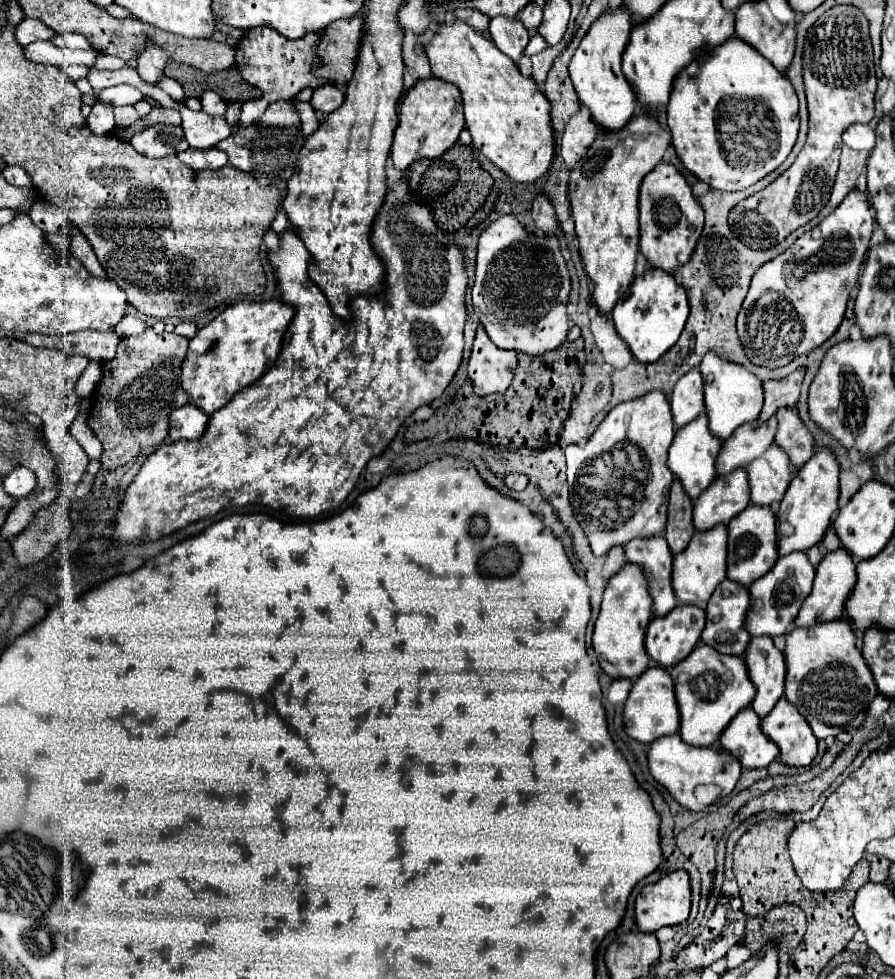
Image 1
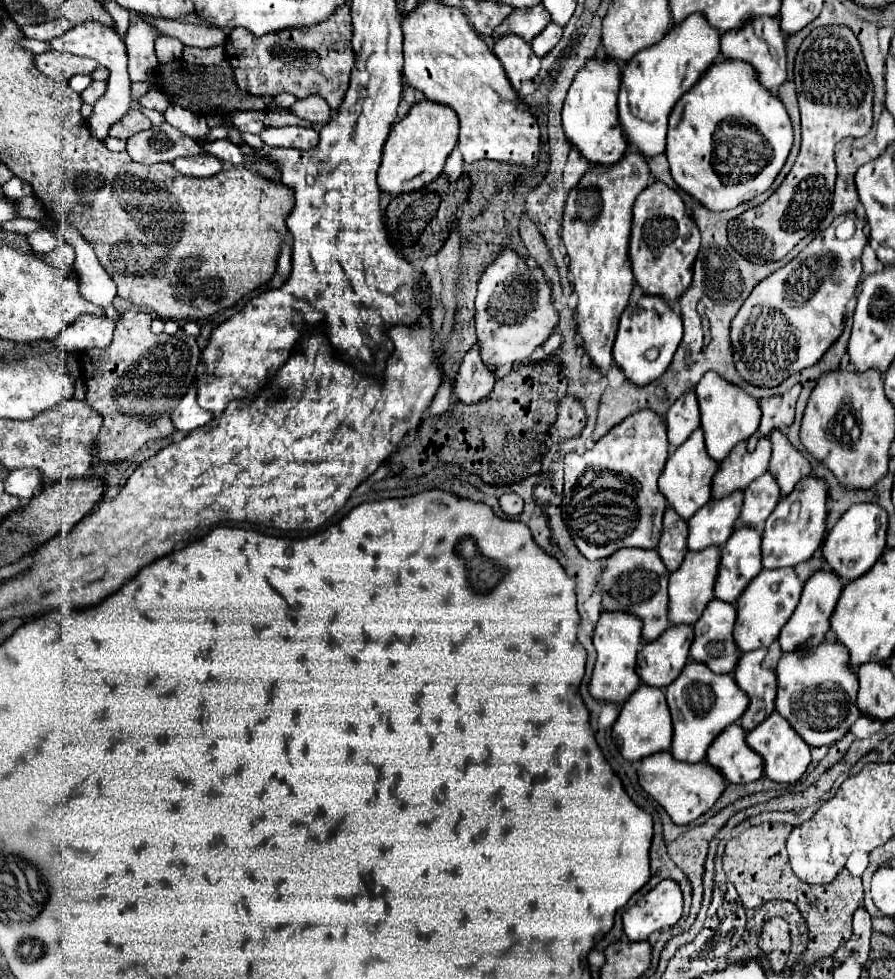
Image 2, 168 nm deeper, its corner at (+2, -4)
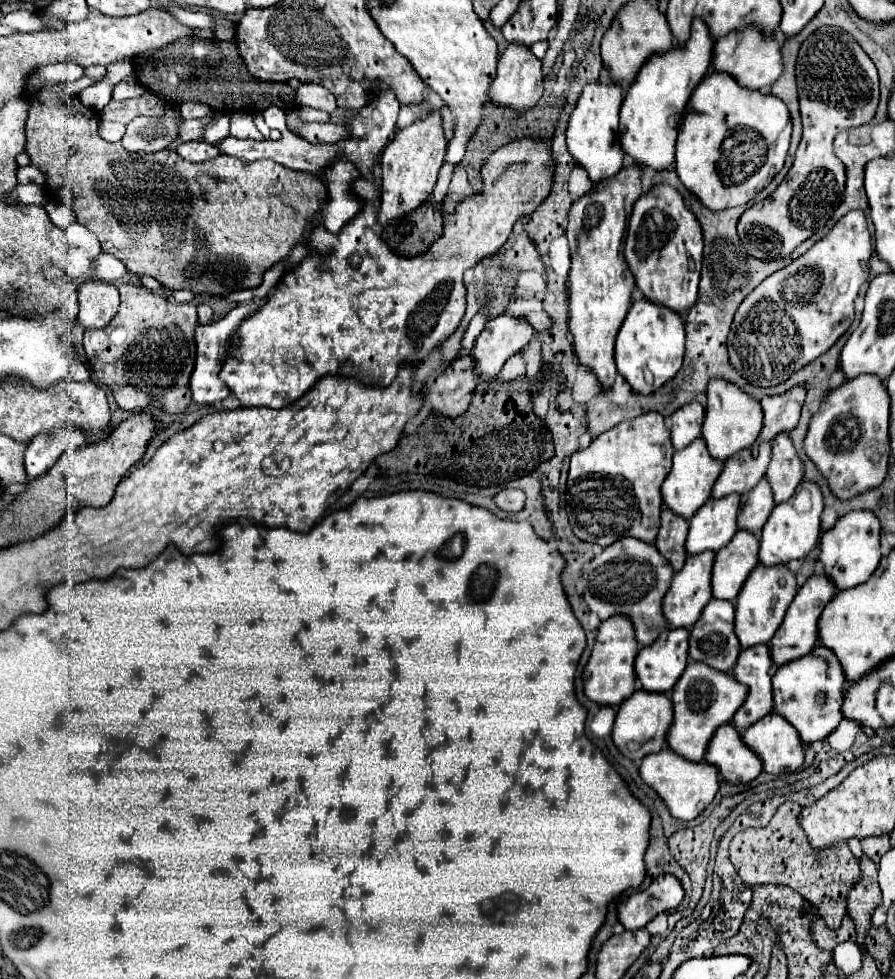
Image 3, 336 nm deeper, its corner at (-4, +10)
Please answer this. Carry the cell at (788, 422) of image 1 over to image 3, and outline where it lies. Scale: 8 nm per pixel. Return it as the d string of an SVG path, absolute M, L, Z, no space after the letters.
M787 432L777 434L771 446L773 446L773 456L767 468L767 480L773 488L775 502L779 504L795 494L797 484L803 480L803 462L799 460L797 450Z

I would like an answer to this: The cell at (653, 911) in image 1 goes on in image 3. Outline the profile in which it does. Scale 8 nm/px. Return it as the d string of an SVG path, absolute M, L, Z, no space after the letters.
M673 874L657 876L647 890L627 896L619 904L619 922L625 930L639 930L657 914L675 910L683 900L683 886Z

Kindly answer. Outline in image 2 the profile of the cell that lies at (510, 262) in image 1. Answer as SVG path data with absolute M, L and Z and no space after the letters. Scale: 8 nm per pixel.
M505 248L501 256L483 272L479 280L479 290L475 298L475 324L477 324L477 346L481 350L483 364L491 366L489 370L499 370L501 366L513 366L513 364L523 364L531 358L533 350L541 346L549 334L555 330L559 322L559 314L553 306L551 298L551 288L539 268L529 268L525 260L521 260L511 248Z

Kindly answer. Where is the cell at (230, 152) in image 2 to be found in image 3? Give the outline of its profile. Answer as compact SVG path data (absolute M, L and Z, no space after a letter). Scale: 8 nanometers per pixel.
M233 114L231 116L231 136L245 140L245 138L259 138L259 132L249 114Z

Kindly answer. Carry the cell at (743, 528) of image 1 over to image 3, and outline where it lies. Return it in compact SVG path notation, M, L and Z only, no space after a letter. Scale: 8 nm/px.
M739 530L733 540L715 554L713 596L735 600L751 570L759 564L759 538L753 532Z

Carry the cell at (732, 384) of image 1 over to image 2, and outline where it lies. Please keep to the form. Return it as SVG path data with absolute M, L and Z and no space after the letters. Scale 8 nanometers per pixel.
M707 372L699 380L699 384L695 386L695 394L697 394L699 410L701 410L701 430L705 434L707 454L715 462L723 462L723 458L727 458L727 454L739 442L749 440L757 432L759 418L761 418L759 404L749 394L745 394L741 388L719 378L719 374L715 374L715 372Z

